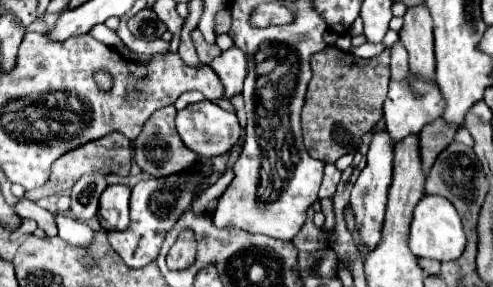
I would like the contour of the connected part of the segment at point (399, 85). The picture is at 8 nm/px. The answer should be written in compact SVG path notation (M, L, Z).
M396 42L390 48L390 68L392 68L392 82L390 82L390 92L384 102L384 120L386 120L386 130L392 138L392 146L400 140L404 140L410 134L420 134L420 130L434 122L436 118L442 116L444 112L444 98L440 96L440 90L434 82L420 82L420 78L410 78L408 82L408 53L400 42Z

